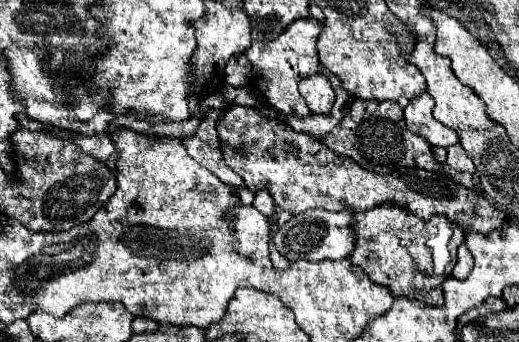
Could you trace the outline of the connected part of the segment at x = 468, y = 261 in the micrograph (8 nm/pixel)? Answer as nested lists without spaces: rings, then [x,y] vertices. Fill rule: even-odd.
[[[462,243],[462,245],[458,247],[458,259],[456,259],[456,265],[454,265],[454,269],[452,269],[452,277],[456,277],[456,279],[466,279],[468,273],[472,271],[472,267],[474,267],[474,257],[472,257],[472,253],[468,251],[468,247]]]

